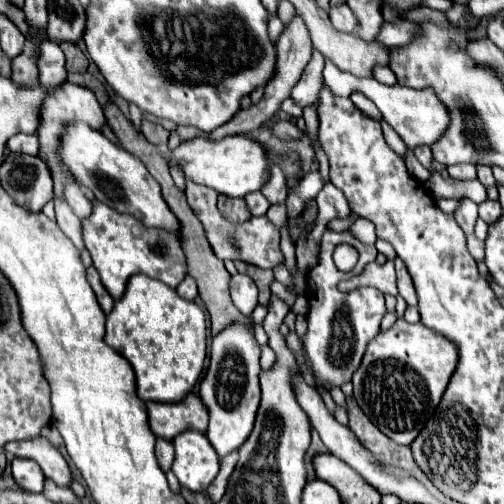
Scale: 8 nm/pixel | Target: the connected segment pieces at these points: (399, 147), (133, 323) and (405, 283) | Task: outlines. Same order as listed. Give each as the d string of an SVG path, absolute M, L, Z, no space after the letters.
M380 120L380 124L382 124L382 130L384 130L384 136L386 136L388 146L390 146L398 156L404 156L404 154L406 154L406 146L404 146L402 138L394 132L394 128L392 128L386 120Z
M136 274L106 320L106 344L122 350L136 374L136 392L144 402L180 402L198 382L206 358L206 318L196 302L180 298L172 288Z
M396 258L396 274L398 274L400 296L406 300L408 306L416 306L418 298L416 298L416 292L414 292L414 284L412 284L412 278L410 278L408 270L404 268L404 262L400 258Z

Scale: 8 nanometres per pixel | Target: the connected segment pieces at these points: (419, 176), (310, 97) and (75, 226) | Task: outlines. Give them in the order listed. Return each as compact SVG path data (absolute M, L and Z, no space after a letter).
M408 150L408 154L404 156L404 164L406 164L406 168L408 168L408 172L416 178L416 180L420 180L420 182L426 182L428 178L430 178L430 172L416 160L416 156L414 156L414 152L412 150Z
M314 50L312 60L308 62L308 68L304 68L302 78L292 88L292 94L290 94L290 98L300 108L312 106L318 100L318 92L322 88L322 68L324 68L324 56L320 56L320 52Z
M54 198L54 204L56 204L56 222L58 222L60 230L74 242L74 246L78 250L82 250L84 242L80 236L80 218L72 212L72 208L64 200Z

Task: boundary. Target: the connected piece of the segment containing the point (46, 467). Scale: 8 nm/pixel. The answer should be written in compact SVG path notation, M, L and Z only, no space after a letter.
M38 436L36 440L8 442L4 446L4 450L10 452L12 456L34 460L42 468L44 476L54 480L58 486L68 486L68 482L72 480L70 468L66 464L66 460L62 458L62 454L42 436Z

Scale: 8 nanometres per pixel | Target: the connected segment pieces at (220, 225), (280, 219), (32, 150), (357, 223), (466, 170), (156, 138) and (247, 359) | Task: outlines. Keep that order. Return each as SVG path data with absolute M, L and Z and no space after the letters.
M186 180L184 194L186 194L186 200L188 200L192 212L202 222L202 226L206 230L206 238L208 238L214 254L220 260L240 260L246 264L254 264L262 270L274 270L276 266L284 264L284 254L280 250L280 232L266 216L252 216L244 224L234 224L234 222L228 222L216 208L216 198L218 198L216 190L196 184L192 180Z
M272 204L266 212L268 218L272 218L272 222L280 228L286 222L286 204Z
M34 132L34 134L16 134L16 136L12 136L12 140L8 140L8 148L10 148L12 152L36 156L36 154L40 152L38 132Z
M354 220L348 228L348 232L360 240L362 244L374 244L376 242L376 234L374 234L374 228L372 228L372 222L364 222L364 220Z
M456 164L448 168L450 178L454 180L474 180L476 178L476 166L474 164Z
M142 120L142 134L148 138L148 142L152 142L156 146L164 146L168 142L168 136L170 136L168 130L164 130L162 126L152 124L148 120Z
M256 306L252 312L252 324L230 324L212 338L210 366L200 382L200 398L206 402L210 412L208 440L216 448L218 456L224 458L228 452L240 448L254 428L256 410L260 404L260 346L254 338L254 326L262 324L266 316L264 306Z

